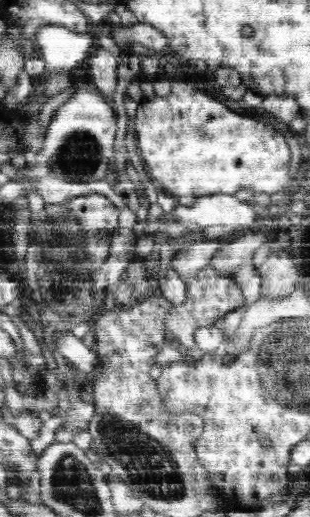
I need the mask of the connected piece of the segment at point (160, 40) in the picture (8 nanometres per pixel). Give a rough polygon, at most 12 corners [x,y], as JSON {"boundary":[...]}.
{"boundary":[[151,24],[110,29],[125,50],[139,42],[158,53],[168,52],[167,37]]}

